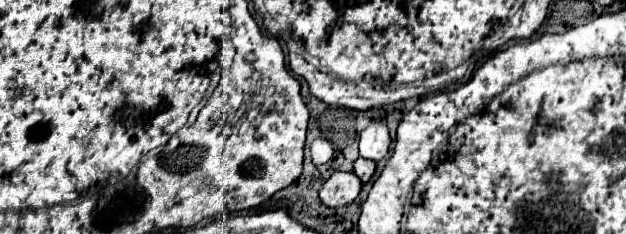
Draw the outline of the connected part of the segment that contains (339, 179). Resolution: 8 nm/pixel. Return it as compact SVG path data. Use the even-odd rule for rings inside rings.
M333 173L319 191L321 201L327 207L341 207L349 205L361 191L361 181L355 173Z

